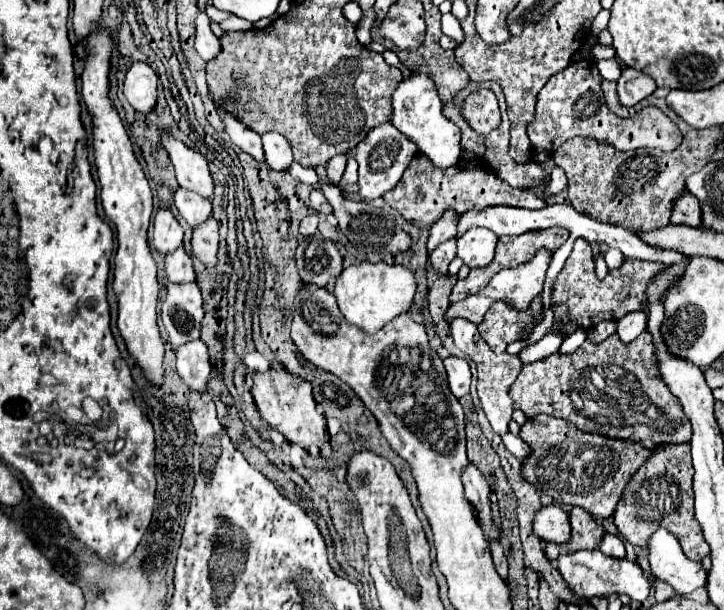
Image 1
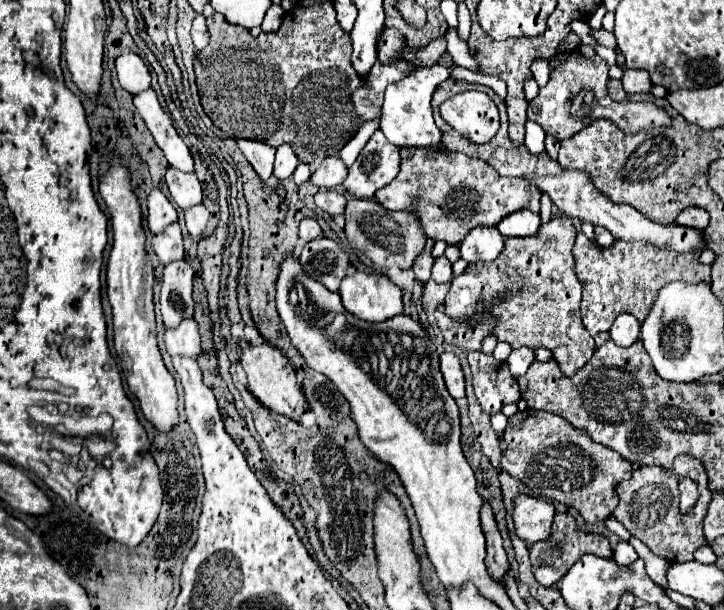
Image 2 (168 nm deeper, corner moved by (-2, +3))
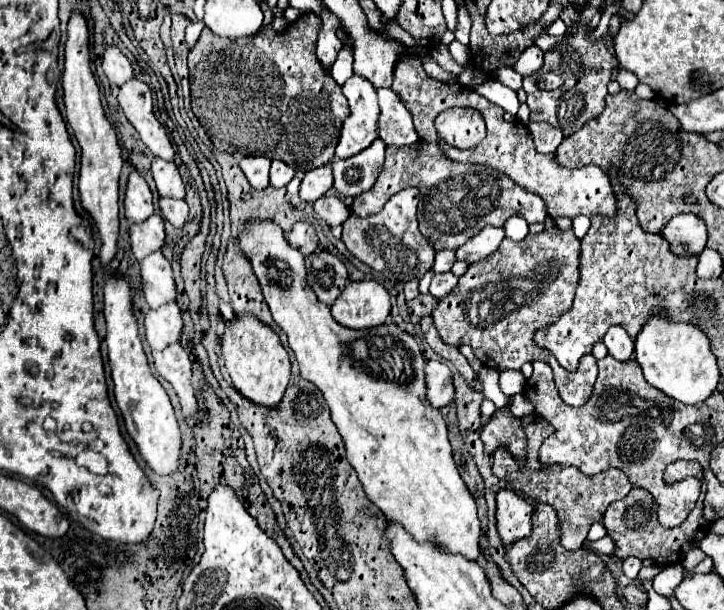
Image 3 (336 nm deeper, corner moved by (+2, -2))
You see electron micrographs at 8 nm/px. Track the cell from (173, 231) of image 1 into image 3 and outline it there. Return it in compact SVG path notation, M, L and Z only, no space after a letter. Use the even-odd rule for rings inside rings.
M134 171L128 179L124 209L126 209L126 219L130 223L142 223L150 215L154 215L152 191L150 191L148 183L144 181L144 177L138 171Z

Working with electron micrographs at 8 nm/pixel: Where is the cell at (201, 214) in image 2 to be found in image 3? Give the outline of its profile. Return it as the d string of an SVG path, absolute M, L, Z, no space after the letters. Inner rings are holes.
M160 199L160 209L164 219L168 219L174 227L184 227L188 221L188 205L186 201L172 201L172 199Z

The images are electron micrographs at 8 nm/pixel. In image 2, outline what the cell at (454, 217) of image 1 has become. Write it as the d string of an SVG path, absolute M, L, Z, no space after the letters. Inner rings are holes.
M428 240L422 256L418 256L418 260L416 260L414 266L412 266L412 270L414 270L414 274L416 274L416 280L422 282L422 284L426 284L426 282L430 280L430 272L432 272L432 264L434 264L434 260L432 260L432 256L430 256L432 246L434 246L434 240Z

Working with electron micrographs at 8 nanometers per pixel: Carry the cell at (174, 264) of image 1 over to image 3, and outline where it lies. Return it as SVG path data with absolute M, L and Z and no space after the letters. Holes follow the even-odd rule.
M160 215L148 217L142 225L130 227L130 241L132 241L132 253L138 261L144 257L162 251L166 245L166 231L164 231L164 219Z

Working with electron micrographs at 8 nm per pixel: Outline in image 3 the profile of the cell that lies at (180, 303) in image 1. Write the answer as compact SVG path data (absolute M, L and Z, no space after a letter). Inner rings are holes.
M154 253L140 263L142 289L150 309L158 309L176 301L176 283L170 261L162 253Z

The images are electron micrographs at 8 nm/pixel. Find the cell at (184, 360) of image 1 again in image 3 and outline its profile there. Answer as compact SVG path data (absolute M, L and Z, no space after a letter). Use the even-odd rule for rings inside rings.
M176 303L164 305L158 311L148 311L144 319L146 341L154 351L164 351L172 343L180 343L180 335L184 329L182 311Z

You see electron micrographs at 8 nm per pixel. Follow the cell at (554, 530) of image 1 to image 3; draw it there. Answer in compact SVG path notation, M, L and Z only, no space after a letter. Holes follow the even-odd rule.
M502 489L496 495L496 525L504 545L512 545L532 533L534 505L510 489Z

